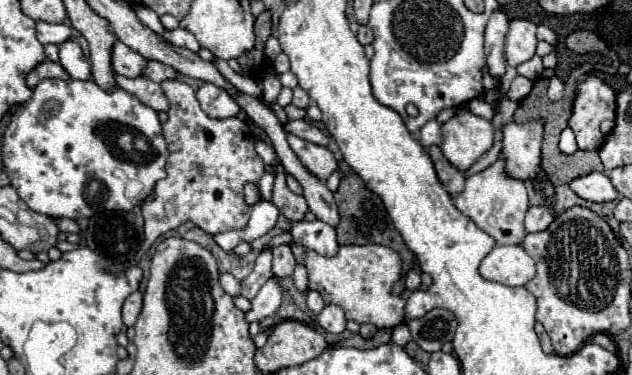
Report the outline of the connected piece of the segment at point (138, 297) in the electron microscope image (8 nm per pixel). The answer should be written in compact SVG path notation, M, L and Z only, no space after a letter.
M133 292L123 304L123 324L125 326L133 326L137 316L141 314L141 308L143 308L143 294L141 292Z

